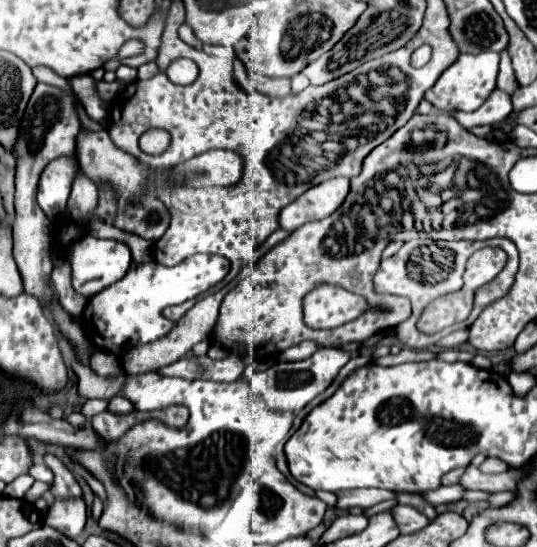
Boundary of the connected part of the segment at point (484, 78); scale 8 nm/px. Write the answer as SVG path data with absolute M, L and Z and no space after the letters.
M482 52L482 54L460 54L458 60L444 70L444 74L438 78L436 86L432 86L426 92L426 98L434 104L434 108L442 112L452 110L464 110L474 112L478 110L486 98L496 90L496 76L498 76L498 62L500 54L496 52Z

